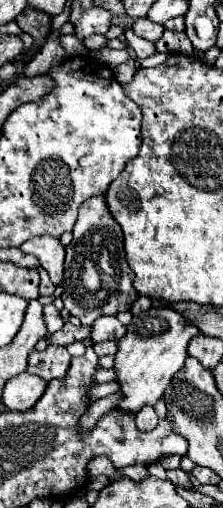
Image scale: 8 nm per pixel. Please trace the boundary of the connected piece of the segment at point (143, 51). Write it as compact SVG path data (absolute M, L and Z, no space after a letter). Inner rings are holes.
M127 29L125 31L125 37L127 37L127 43L131 45L131 49L135 51L135 55L137 55L137 59L147 59L147 57L151 57L157 49L155 49L155 45L151 43L151 41L147 41L147 39L141 39L139 35L135 35L131 29Z

